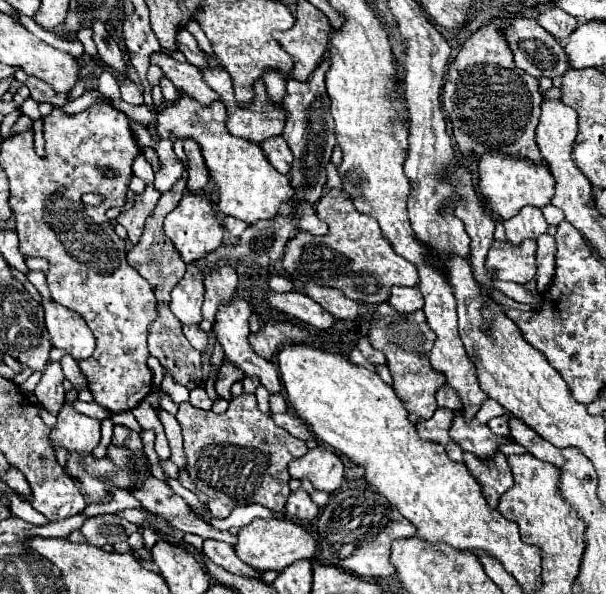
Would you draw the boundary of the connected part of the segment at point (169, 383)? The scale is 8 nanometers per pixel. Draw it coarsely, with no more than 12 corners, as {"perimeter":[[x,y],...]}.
{"perimeter":[[171,375],[163,377],[161,391],[171,401],[185,403],[189,389],[175,383]]}

